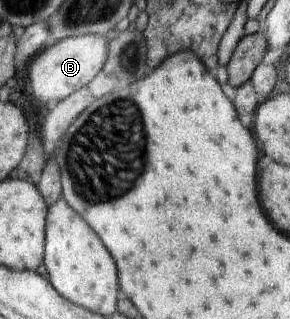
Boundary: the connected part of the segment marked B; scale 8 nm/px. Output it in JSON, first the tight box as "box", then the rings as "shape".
{"box":[30,35,108,107],"shape":[[[81,35],[60,40],[40,51],[30,63],[30,87],[33,97],[50,107],[51,100],[62,101],[75,91],[84,88],[102,74],[108,57],[108,40],[105,35]]]}

